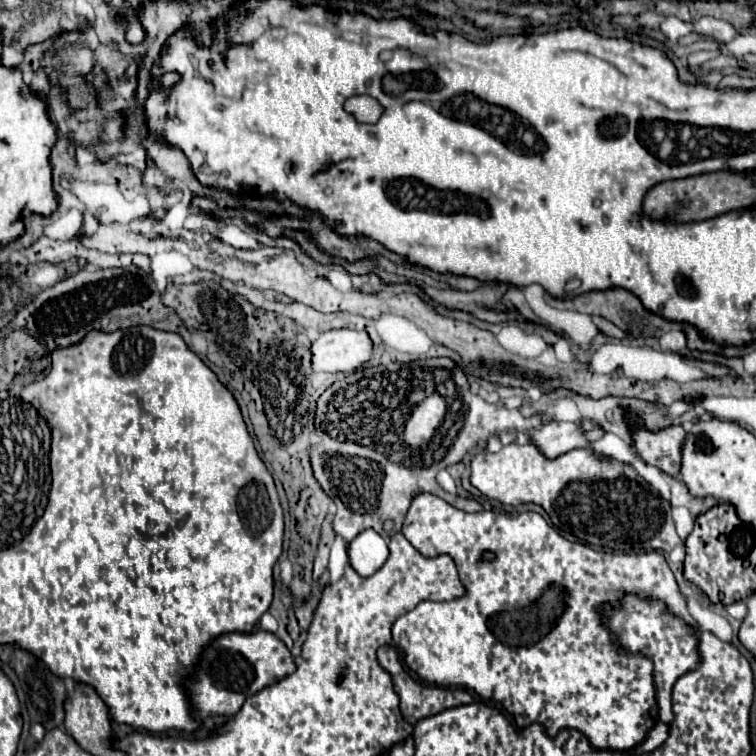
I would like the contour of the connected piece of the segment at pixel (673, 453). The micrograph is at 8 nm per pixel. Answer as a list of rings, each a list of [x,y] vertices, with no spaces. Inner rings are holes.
[[[637,423],[633,441],[639,455],[649,465],[655,465],[657,469],[661,469],[663,473],[671,477],[679,477],[681,451],[683,451],[683,441],[685,441],[683,427],[669,427],[659,433],[649,433],[643,429],[643,425]]]

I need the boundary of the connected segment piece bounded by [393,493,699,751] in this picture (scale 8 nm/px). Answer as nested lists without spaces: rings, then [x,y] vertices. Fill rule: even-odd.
[[[421,493],[413,499],[411,509],[405,517],[403,523],[403,535],[407,537],[409,543],[413,543],[413,547],[423,553],[423,557],[439,557],[439,555],[449,555],[459,571],[461,583],[467,589],[467,595],[455,601],[445,601],[445,603],[435,603],[435,601],[421,601],[415,609],[403,613],[401,617],[395,619],[393,623],[393,643],[403,651],[405,655],[405,663],[427,683],[435,683],[439,687],[461,687],[467,691],[477,693],[483,699],[491,699],[501,703],[515,719],[517,719],[517,727],[527,727],[533,725],[535,721],[541,723],[545,729],[549,731],[559,731],[565,727],[577,729],[581,731],[589,743],[595,749],[611,749],[611,751],[629,751],[635,749],[637,745],[641,745],[647,739],[647,733],[657,725],[659,721],[659,707],[657,707],[657,695],[655,695],[655,679],[653,679],[653,661],[649,657],[645,657],[643,653],[629,653],[625,651],[621,645],[617,645],[615,641],[615,633],[611,633],[611,629],[605,623],[605,613],[603,613],[603,605],[611,605],[611,607],[619,607],[623,603],[625,595],[637,595],[645,601],[661,601],[665,603],[667,611],[679,619],[685,621],[685,625],[689,625],[691,629],[699,629],[697,621],[689,615],[687,611],[687,601],[681,595],[675,577],[669,569],[669,565],[665,563],[663,553],[659,551],[647,551],[647,553],[635,553],[635,555],[627,555],[627,553],[617,553],[611,550],[591,547],[584,543],[571,543],[567,539],[563,539],[549,523],[545,523],[545,519],[535,513],[535,511],[525,511],[517,517],[505,515],[505,513],[491,513],[491,511],[481,511],[481,513],[465,513],[461,509],[451,507],[449,503],[445,503],[443,499],[431,495],[431,493]],[[491,551],[495,557],[491,561],[487,561],[483,557],[483,553]]]

